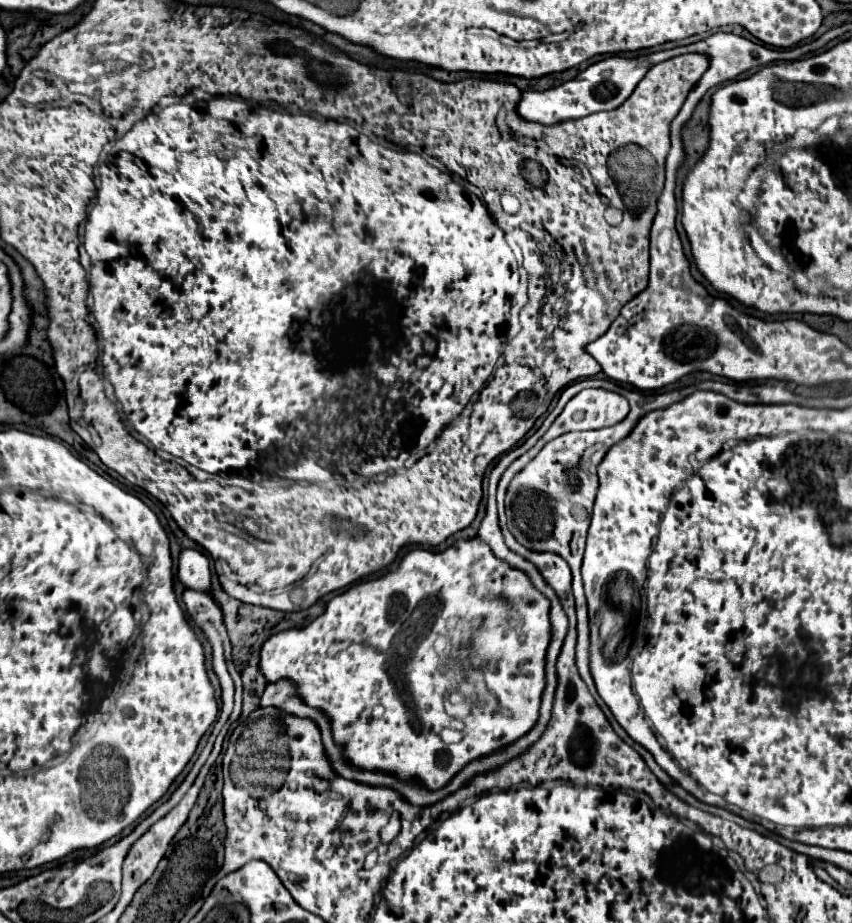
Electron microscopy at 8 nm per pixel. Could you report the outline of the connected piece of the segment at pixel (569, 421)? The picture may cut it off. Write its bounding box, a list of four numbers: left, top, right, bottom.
[538,389,628,443]

